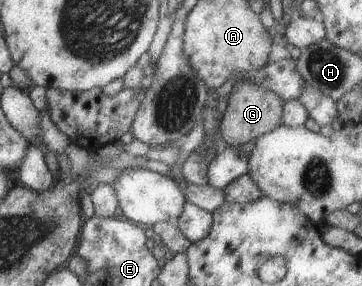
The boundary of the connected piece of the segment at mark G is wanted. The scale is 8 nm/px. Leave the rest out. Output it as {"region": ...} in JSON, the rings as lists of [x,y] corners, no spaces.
{"region":[[[249,80],[235,82],[229,94],[225,112],[220,116],[218,128],[229,147],[239,147],[250,140],[274,130],[281,124],[282,102],[274,93],[264,90]]]}

